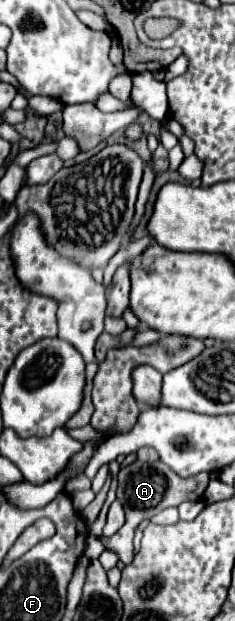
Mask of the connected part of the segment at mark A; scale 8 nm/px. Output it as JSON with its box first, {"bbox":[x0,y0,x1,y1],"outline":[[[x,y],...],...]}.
{"bbox":[99,461,209,561],"outline":[[[135,461],[131,465],[121,467],[119,471],[119,487],[117,487],[117,501],[123,503],[125,507],[125,515],[127,521],[125,525],[111,537],[99,537],[99,541],[105,545],[107,551],[117,553],[117,557],[129,555],[129,561],[133,559],[133,529],[149,517],[149,513],[159,513],[167,507],[177,507],[183,501],[199,501],[203,497],[203,491],[209,483],[209,475],[207,473],[199,473],[193,477],[179,477],[175,475],[175,471],[171,471],[163,461],[155,461],[155,463],[143,463],[143,461]]]}

